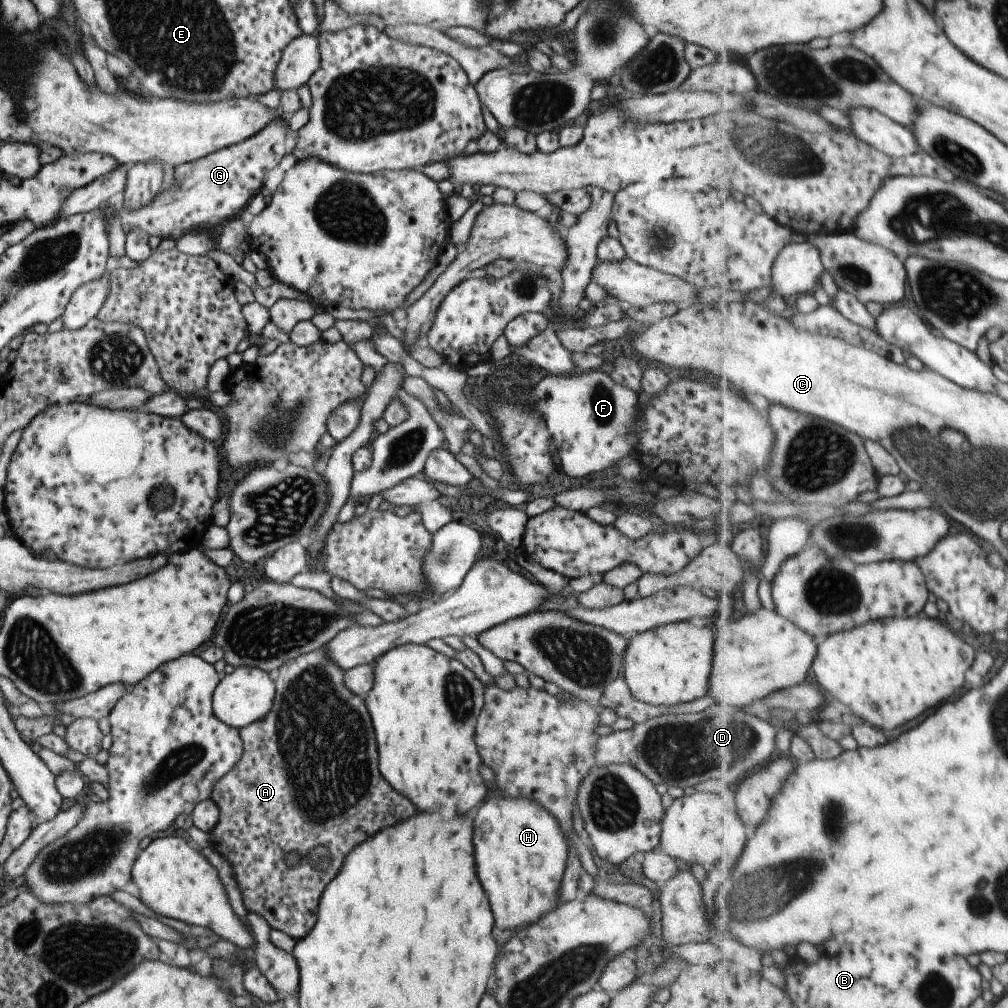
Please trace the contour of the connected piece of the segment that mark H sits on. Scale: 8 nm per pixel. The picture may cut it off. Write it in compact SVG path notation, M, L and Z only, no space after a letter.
M489 798L477 810L473 826L475 868L493 912L493 928L521 930L557 908L567 843L557 822L541 806L525 798Z

